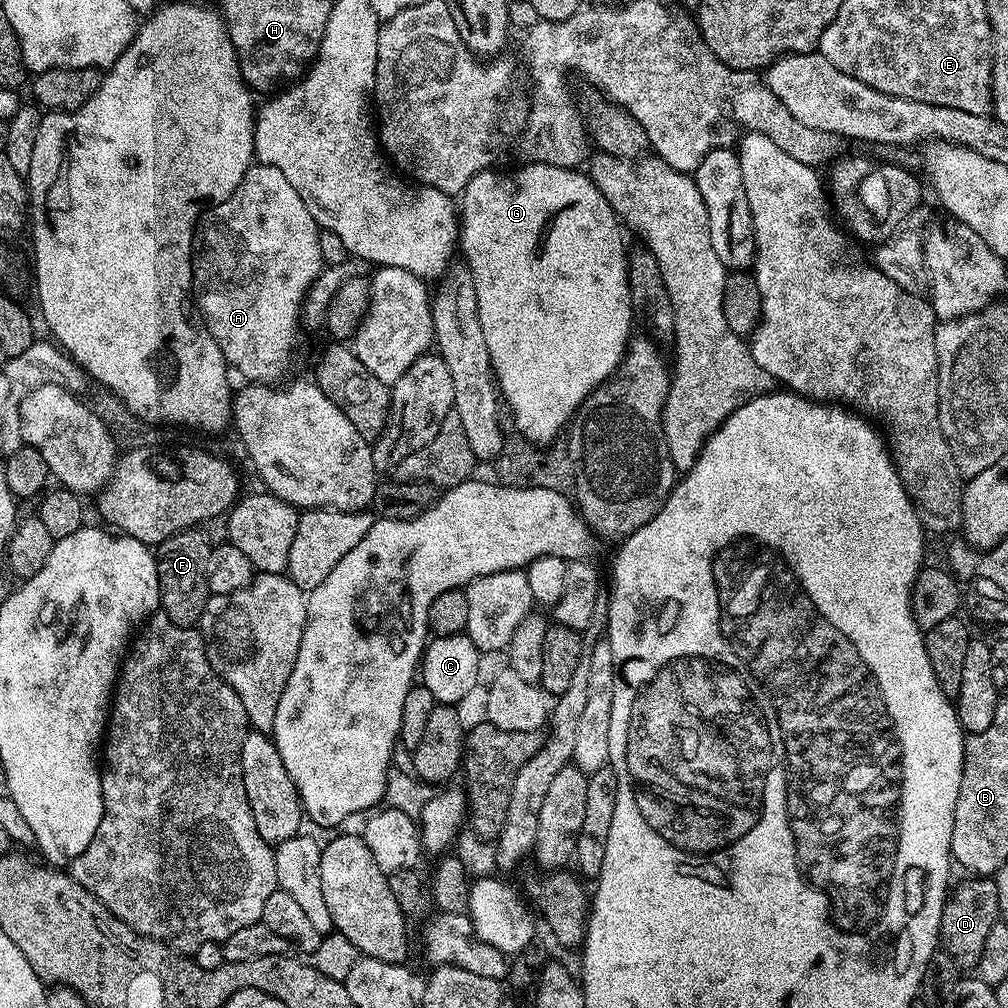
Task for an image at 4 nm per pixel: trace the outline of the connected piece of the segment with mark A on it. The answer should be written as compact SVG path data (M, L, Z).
M259 162L253 163L252 167L246 170L242 182L234 190L234 194L230 194L230 198L226 198L226 202L211 205L201 215L192 241L192 295L194 304L204 327L208 329L214 342L218 342L225 360L235 371L237 368L245 376L243 378L245 381L272 384L285 379L284 371L287 370L288 363L292 360L292 347L296 344L296 327L300 328L302 324L300 307L305 300L305 293L326 267L322 256L322 247L319 245L320 232L320 225L316 223L310 210L306 210L306 202L302 202L298 190L294 190L294 186L290 186L290 182L286 182L286 174L282 174L282 170L278 170L278 166Z

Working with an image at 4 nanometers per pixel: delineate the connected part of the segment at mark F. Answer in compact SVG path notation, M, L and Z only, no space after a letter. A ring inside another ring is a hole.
M200 530L179 532L166 538L155 549L156 573L160 587L160 608L174 622L183 628L199 625L200 615L208 604L208 559L213 545L208 544Z

